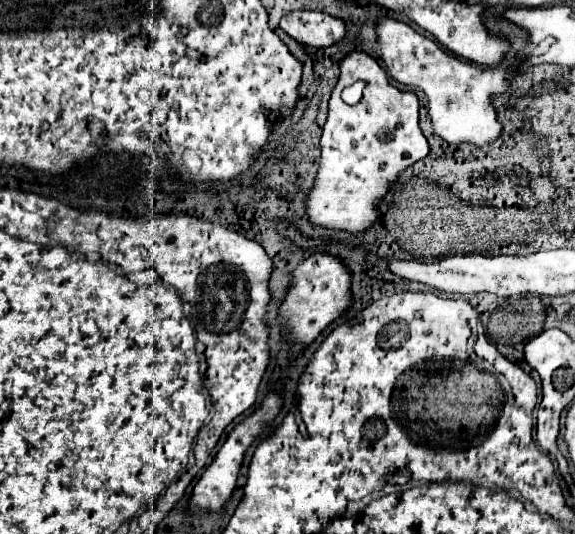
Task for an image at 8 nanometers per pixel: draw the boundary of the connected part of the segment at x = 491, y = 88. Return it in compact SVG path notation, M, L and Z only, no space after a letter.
M391 17L377 21L377 37L381 43L381 59L385 61L389 75L403 83L419 87L429 101L429 119L433 131L441 131L447 143L471 143L477 147L489 145L503 135L503 127L497 121L493 107L493 95L509 89L509 79L503 77L503 69L477 69L473 63L455 57L429 37L415 33L407 23Z

